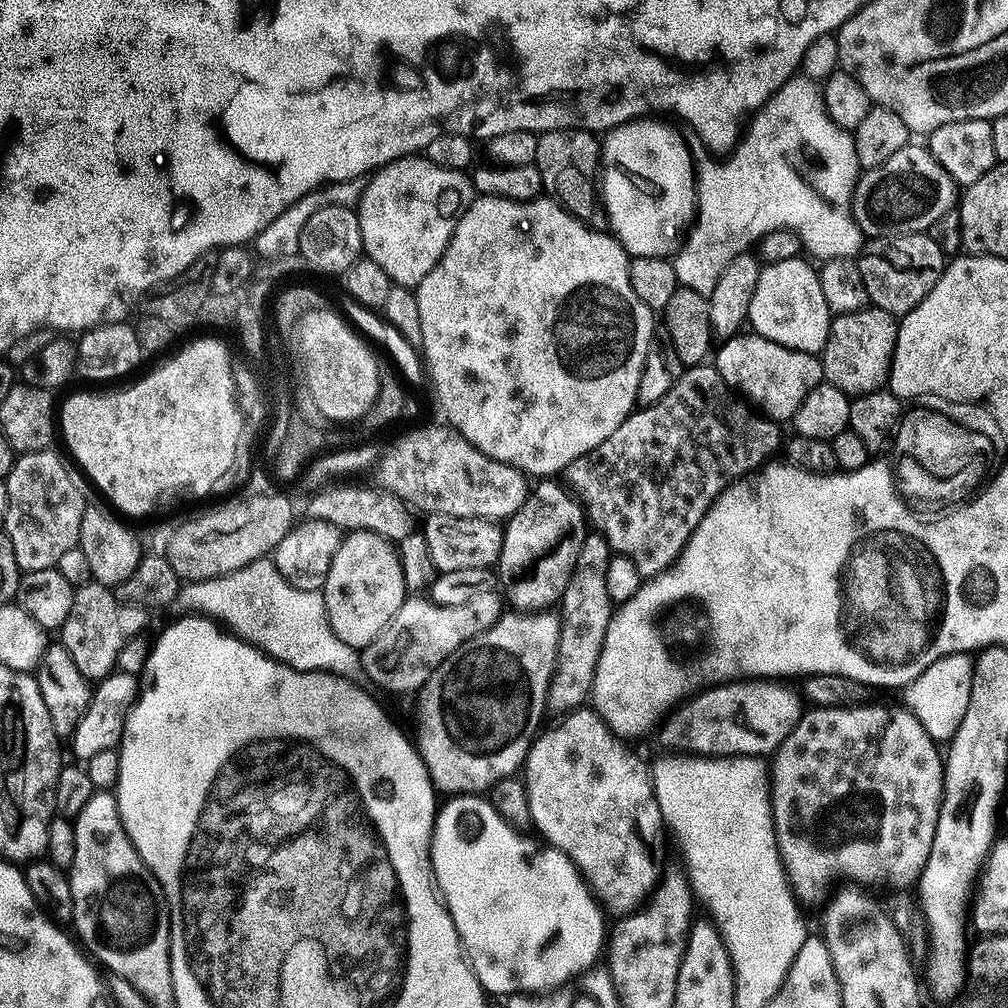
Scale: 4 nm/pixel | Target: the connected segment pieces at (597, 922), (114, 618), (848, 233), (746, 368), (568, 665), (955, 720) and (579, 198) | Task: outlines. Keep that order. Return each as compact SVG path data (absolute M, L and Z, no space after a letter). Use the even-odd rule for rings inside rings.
M452 794L448 800L439 805L436 820L432 824L432 843L428 846L430 857L430 867L434 877L435 887L442 897L442 903L452 915L452 921L456 927L456 932L460 935L460 942L466 959L471 967L473 974L478 978L480 987L485 993L492 992L500 998L507 998L517 994L548 994L553 990L560 990L565 987L567 980L571 976L579 977L587 973L589 969L601 959L602 953L606 948L606 928L604 932L604 916L601 905L598 903L593 891L588 887L585 879L579 870L572 865L572 859L553 848L547 842L541 842L535 835L527 836L524 830L512 824L498 810L494 810L491 799L485 798L480 794Z
M87 582L76 588L70 618L66 618L58 636L70 658L74 658L74 666L78 666L89 682L99 682L112 675L118 665L118 654L122 654L122 646L141 635L148 616L143 608L123 604L111 587Z
M797 74L792 79L787 80L774 95L751 117L752 125L747 125L746 131L739 137L738 143L731 149L728 159L728 168L712 168L715 159L704 158L700 164L697 163L694 168L694 181L696 184L696 211L694 213L694 223L691 225L690 231L687 233L686 239L681 243L678 251L674 256L676 265L676 278L681 288L689 288L698 294L709 297L714 290L714 286L718 286L718 278L722 278L722 270L726 270L726 266L730 266L730 262L734 262L734 258L738 258L738 254L749 251L757 242L761 241L764 236L772 231L794 231L799 233L803 244L803 251L809 257L817 256L817 261L833 260L834 258L856 258L860 255L861 248L866 243L864 231L858 225L852 216L852 192L856 189L857 179L862 171L862 166L858 162L858 154L856 153L856 141L853 133L847 128L839 128L826 114L826 106L824 105L824 94L821 85L810 77ZM760 160L768 160L768 168L764 168L764 172L768 172L768 176L760 176ZM760 180L768 180L768 184L764 184L764 188L768 188L768 192L772 192L772 196L768 196L768 200L764 200L764 208L760 208Z
M737 334L725 339L721 343L724 345L715 349L714 367L720 371L729 388L755 405L769 420L791 421L798 406L802 406L802 398L806 398L806 394L810 394L810 390L824 380L823 363L811 352L787 348L778 342L770 342L765 336L744 335Z
M589 531L582 542L564 593L558 600L560 637L556 651L556 669L552 671L546 701L547 707L551 711L553 708L556 714L574 710L589 699L596 663L614 611L610 594L606 594L606 566L613 554L608 547L608 539L601 532Z
M956 652L952 656L939 656L903 689L903 707L916 715L918 722L922 722L926 734L930 734L932 740L951 741L958 730L962 714L966 714L966 706L970 700L973 663L973 657L962 652Z
M563 128L539 133L536 169L542 174L544 192L557 204L564 207L572 216L577 216L589 228L603 229L606 224L602 203L602 144L593 133L583 132L581 128Z

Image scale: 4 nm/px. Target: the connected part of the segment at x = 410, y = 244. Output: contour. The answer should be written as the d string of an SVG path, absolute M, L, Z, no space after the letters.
M413 154L403 156L377 168L368 179L368 186L358 205L362 242L364 243L363 255L367 259L378 262L382 270L392 279L393 284L402 284L405 288L415 289L416 285L434 270L434 266L442 258L462 214L472 205L474 189L471 179L464 172L442 170L442 166L434 166L423 155Z

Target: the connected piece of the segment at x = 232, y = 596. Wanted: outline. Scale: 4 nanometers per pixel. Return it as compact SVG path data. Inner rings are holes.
M256 559L233 572L185 583L174 608L180 614L207 614L246 643L299 672L329 672L351 684L365 683L361 653L332 632L323 591L290 586L271 559Z

